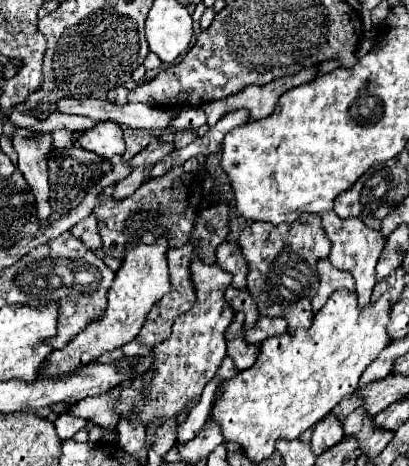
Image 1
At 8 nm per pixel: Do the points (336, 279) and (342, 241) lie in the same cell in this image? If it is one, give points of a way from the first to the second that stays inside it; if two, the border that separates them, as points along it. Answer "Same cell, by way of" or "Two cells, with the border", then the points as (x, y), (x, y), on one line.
Two cells, with the border (328, 259), (333, 267), (346, 271), (346, 274), (353, 276), (356, 283), (356, 292)

